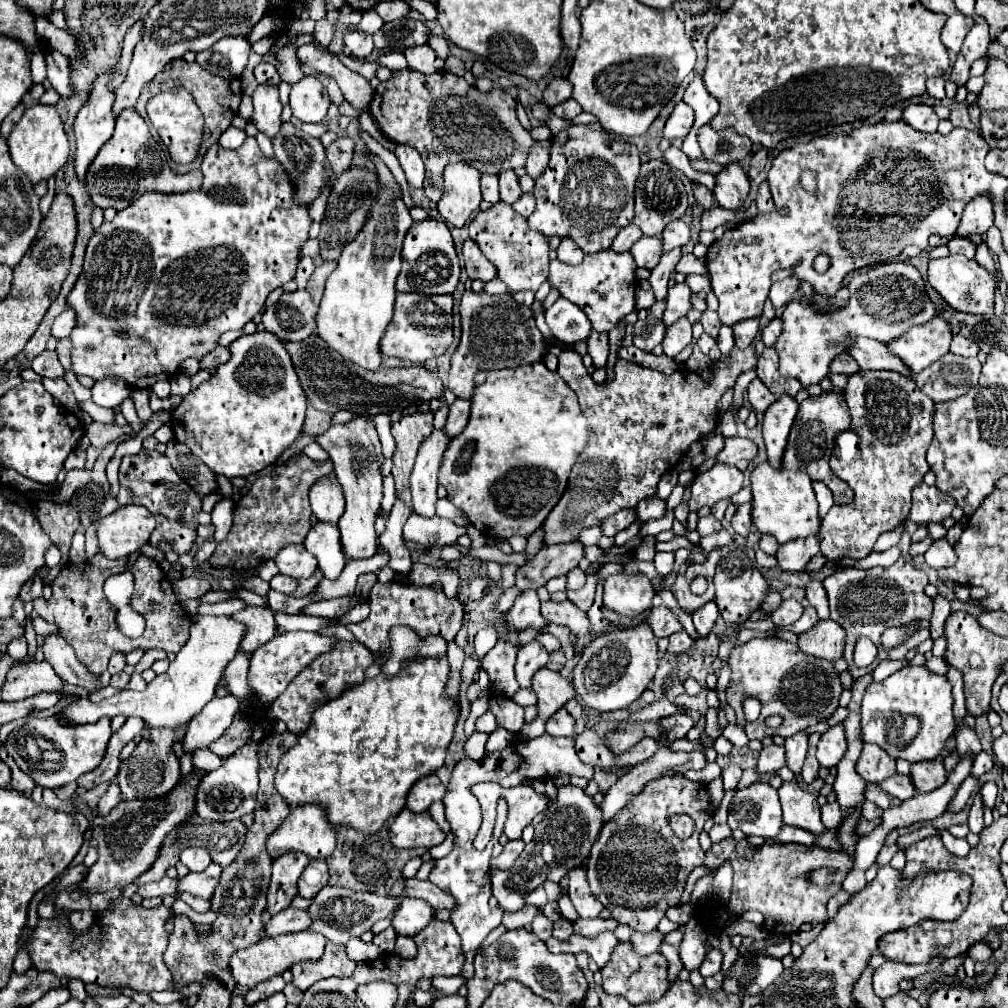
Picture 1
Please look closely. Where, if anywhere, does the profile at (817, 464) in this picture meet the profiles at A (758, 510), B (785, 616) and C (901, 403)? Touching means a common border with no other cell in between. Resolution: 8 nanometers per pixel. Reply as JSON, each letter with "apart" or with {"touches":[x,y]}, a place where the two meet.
{"A":{"touches":[799,470]},"B":"apart","C":{"touches":[833,451]}}

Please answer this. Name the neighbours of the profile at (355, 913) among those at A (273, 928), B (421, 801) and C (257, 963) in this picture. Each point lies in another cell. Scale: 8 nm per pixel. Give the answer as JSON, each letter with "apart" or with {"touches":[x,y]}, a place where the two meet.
{"A":{"touches":[309,919]},"B":"apart","C":{"touches":[319,932]}}

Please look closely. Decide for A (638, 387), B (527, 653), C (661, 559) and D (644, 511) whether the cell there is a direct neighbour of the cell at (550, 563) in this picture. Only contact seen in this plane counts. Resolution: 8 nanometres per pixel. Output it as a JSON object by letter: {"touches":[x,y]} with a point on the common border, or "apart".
{"A":{"touches":[560,542]},"B":"apart","C":"apart","D":"apart"}

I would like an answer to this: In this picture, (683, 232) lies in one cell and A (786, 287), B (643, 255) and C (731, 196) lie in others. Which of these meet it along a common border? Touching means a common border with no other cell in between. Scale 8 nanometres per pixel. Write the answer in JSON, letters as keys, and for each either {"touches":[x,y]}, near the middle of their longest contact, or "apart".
{"A":"apart","B":{"touches":[661,245]},"C":"apart"}

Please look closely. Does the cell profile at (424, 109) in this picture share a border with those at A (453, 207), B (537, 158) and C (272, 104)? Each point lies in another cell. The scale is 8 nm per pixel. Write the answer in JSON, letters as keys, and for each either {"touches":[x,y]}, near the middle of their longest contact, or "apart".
{"A":{"touches":[455,163]},"B":{"touches":[527,153]},"C":"apart"}

